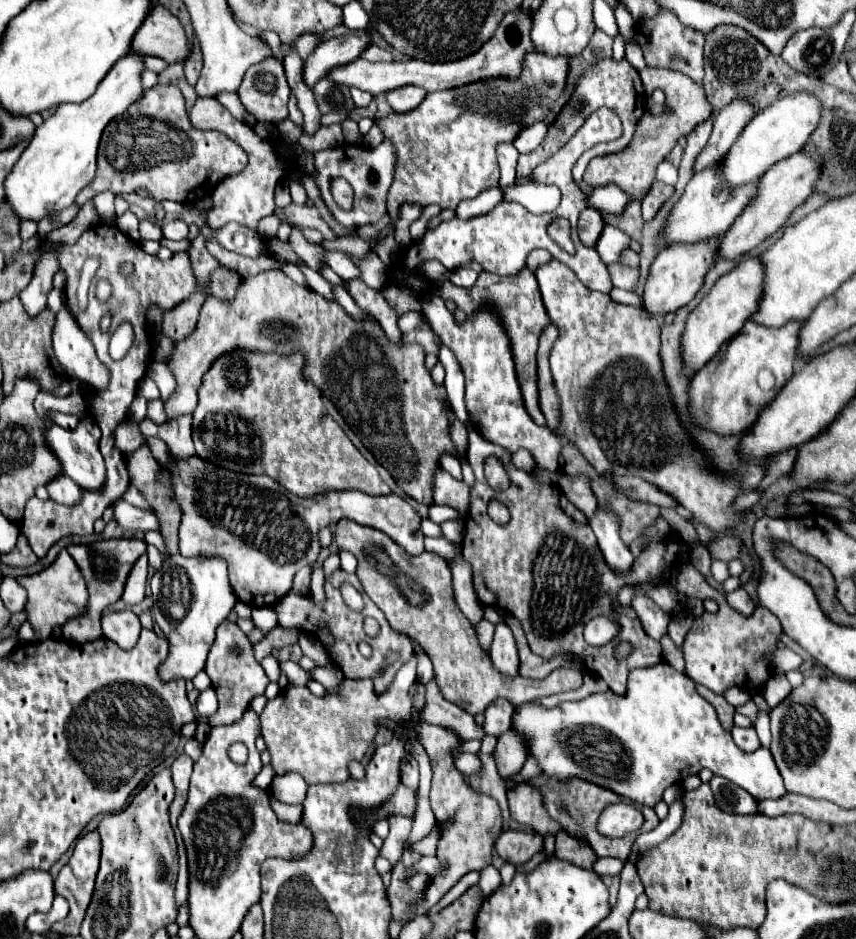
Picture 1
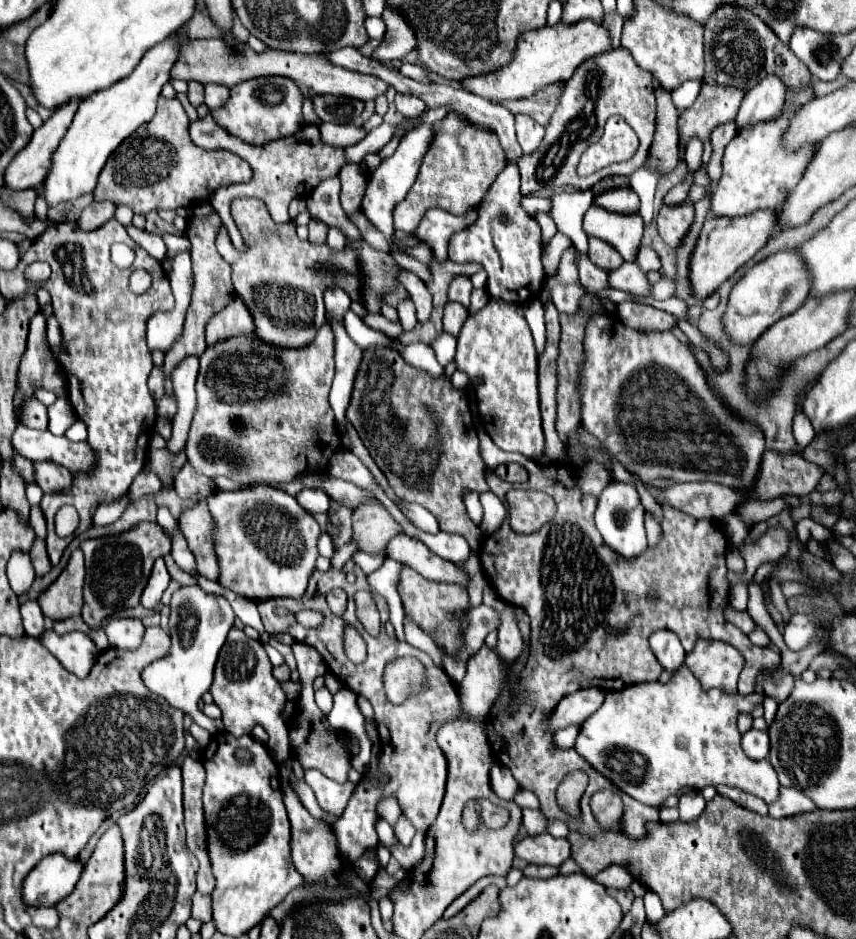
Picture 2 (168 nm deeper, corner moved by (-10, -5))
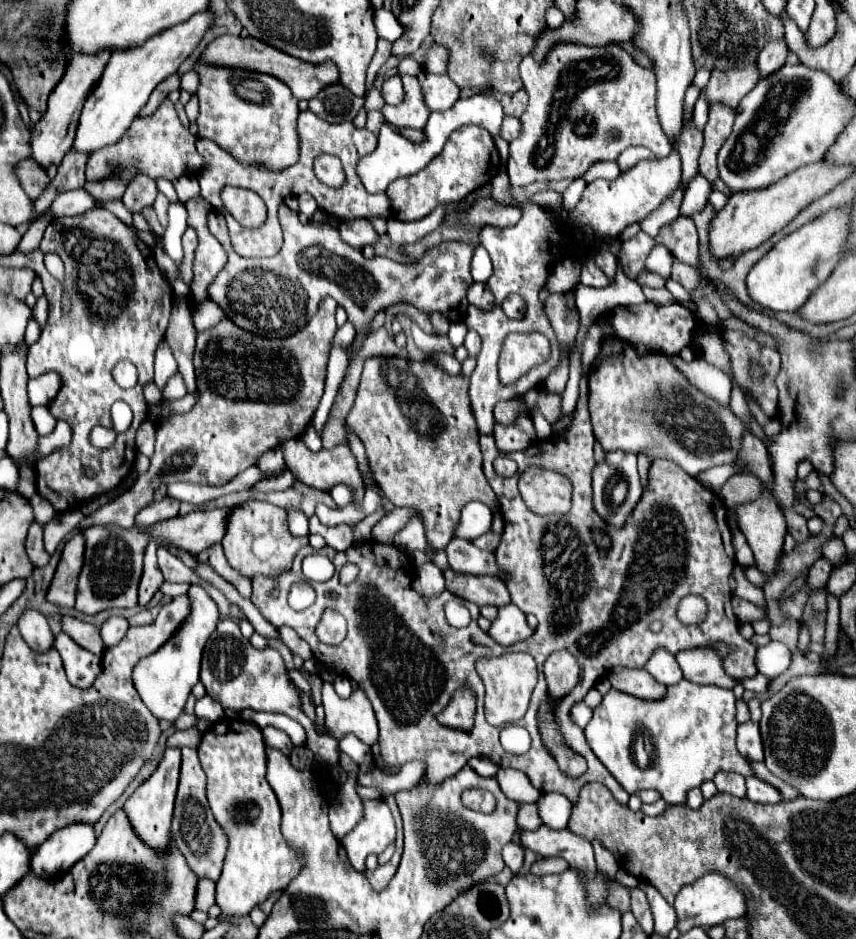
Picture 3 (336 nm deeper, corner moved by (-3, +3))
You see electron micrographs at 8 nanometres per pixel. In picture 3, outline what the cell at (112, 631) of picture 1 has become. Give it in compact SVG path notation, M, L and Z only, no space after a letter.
M109 617L103 623L103 627L101 627L101 637L103 637L107 647L113 647L115 643L119 643L125 637L127 629L129 629L127 619L123 619L123 617Z

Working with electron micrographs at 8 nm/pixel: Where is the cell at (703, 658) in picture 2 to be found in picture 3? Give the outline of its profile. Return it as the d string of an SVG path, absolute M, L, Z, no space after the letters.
M689 649L675 655L683 677L691 683L699 685L715 685L715 687L727 687L733 689L737 681L733 681L723 671L723 661L719 655L719 649Z

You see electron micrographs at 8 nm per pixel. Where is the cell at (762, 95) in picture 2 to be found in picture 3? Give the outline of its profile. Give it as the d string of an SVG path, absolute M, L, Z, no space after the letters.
M771 39L771 41L767 41L763 51L759 53L759 59L757 59L761 77L767 77L773 71L777 71L779 67L783 67L783 63L787 59L787 53L789 53L789 47L787 47L785 39Z

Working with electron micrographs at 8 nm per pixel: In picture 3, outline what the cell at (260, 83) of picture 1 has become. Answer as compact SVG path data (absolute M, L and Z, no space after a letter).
M197 63L195 67L199 75L199 137L215 141L221 149L225 149L229 155L233 155L241 165L255 165L271 171L281 171L285 167L291 167L299 161L299 133L297 133L297 99L291 95L291 89L265 73L255 73L247 69L235 69L235 67L219 67L209 63Z

